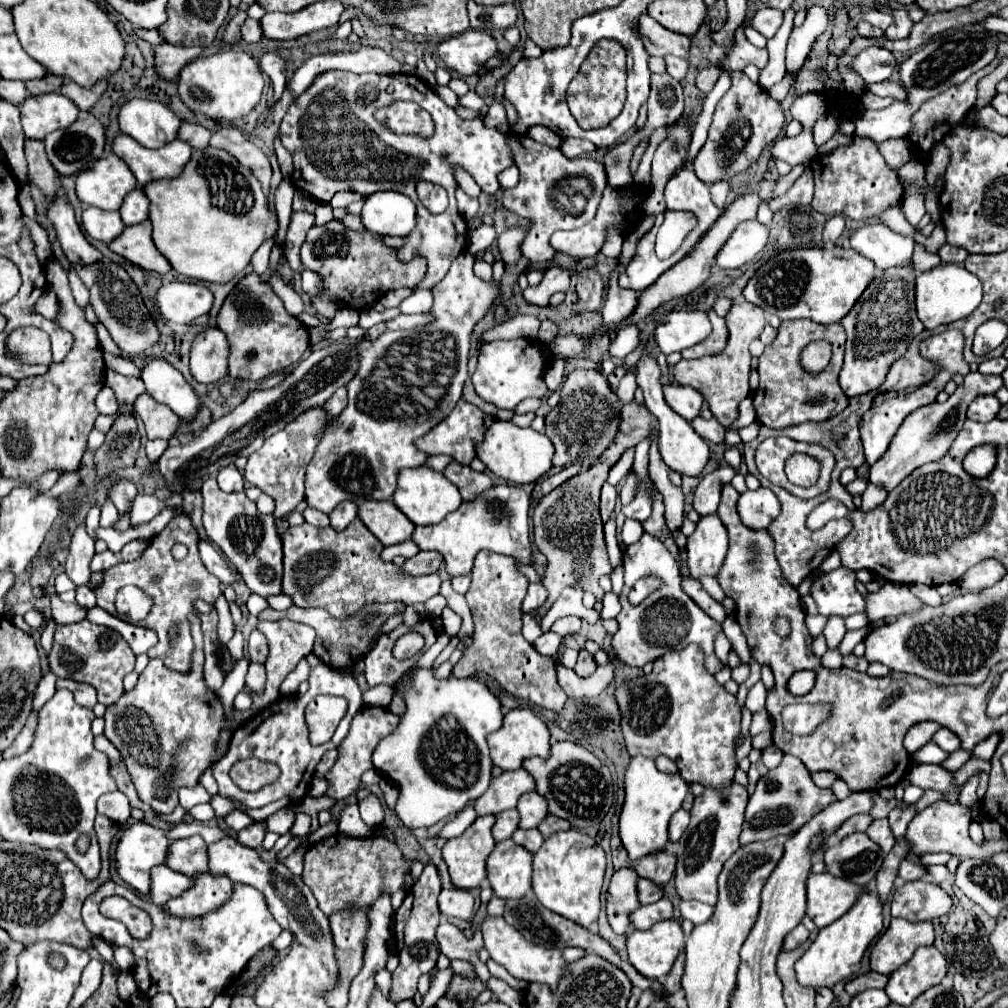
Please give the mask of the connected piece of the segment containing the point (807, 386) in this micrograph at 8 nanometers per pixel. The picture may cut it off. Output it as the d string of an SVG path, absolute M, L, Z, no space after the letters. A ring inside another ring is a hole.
M811 319L783 321L775 341L767 345L763 355L759 357L759 367L757 367L759 389L755 391L753 397L757 409L757 421L773 429L783 429L803 421L825 421L839 415L849 405L849 397L841 391L837 383L837 375L843 365L843 347L845 347L845 329L839 323L821 325ZM815 339L831 341L833 357L829 367L819 377L809 377L807 373L803 373L799 365L799 353L809 341Z

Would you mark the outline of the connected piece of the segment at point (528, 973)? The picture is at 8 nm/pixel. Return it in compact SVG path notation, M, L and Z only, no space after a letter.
M503 917L485 919L481 931L483 931L483 939L485 939L485 949L489 951L491 959L497 961L499 965L503 965L515 979L521 979L525 983L547 983L551 987L551 991L555 991L561 977L569 975L569 967L567 967L567 961L563 959L561 951L531 945L525 937L521 937L521 933L517 933L517 929L511 929L511 925L507 925L503 921Z

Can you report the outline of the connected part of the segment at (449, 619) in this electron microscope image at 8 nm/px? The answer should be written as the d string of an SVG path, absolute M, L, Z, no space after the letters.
M445 607L443 613L441 613L441 619L443 619L443 631L447 631L447 633L451 633L451 635L457 635L457 633L459 633L461 617L459 617L455 611L451 611L449 607Z

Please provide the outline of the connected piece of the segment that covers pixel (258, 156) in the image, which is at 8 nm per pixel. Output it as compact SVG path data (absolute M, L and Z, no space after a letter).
M229 123L221 125L221 129L215 131L213 137L211 137L211 145L231 151L231 155L235 155L243 165L251 167L253 173L255 173L255 177L259 177L259 181L263 185L265 197L271 195L271 191L269 191L271 163L269 163L267 155L257 145L253 145L239 129L235 129Z

